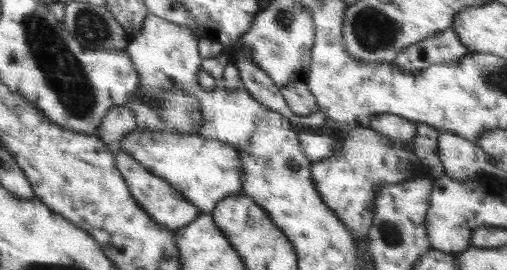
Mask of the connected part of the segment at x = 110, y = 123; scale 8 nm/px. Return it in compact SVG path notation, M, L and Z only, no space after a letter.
M129 103L111 108L110 112L101 119L96 138L103 143L113 145L135 131L137 124L135 116L130 112Z

